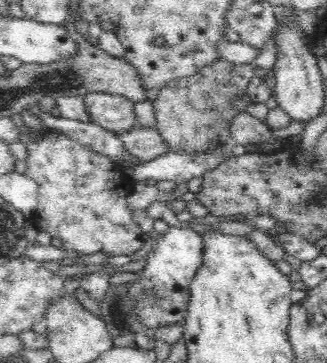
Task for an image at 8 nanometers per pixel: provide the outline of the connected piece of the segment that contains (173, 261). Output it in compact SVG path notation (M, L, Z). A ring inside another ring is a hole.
M169 227L165 236L156 243L149 243L147 265L139 278L127 286L127 293L135 297L135 316L143 326L158 329L182 323L187 316L190 302L190 281L203 265L203 237L193 229Z

